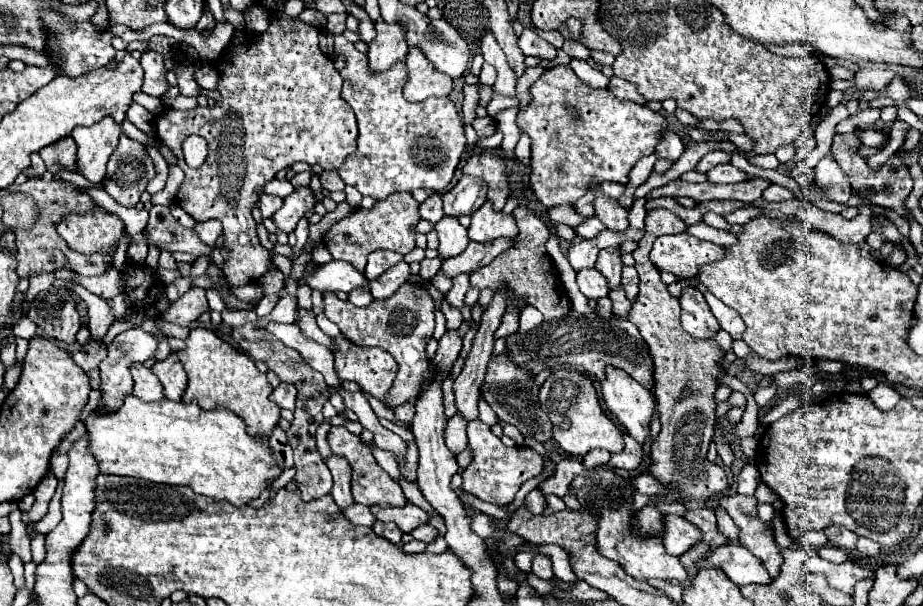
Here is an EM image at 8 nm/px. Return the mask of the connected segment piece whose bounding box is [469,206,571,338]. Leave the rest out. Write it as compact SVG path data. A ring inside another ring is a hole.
M517 206L513 210L513 218L519 228L517 238L513 238L513 246L509 250L505 250L503 254L499 254L491 264L481 266L469 274L471 286L477 290L485 290L485 288L491 288L493 292L509 290L507 308L505 308L499 328L495 330L495 338L503 338L503 336L519 330L519 316L521 316L521 308L517 304L519 298L525 298L529 306L537 308L545 320L555 320L557 316L565 316L571 310L571 302L559 280L555 262L551 260L551 256L545 250L545 242L551 236L549 228L545 224L537 224L535 214L531 214L525 206Z

